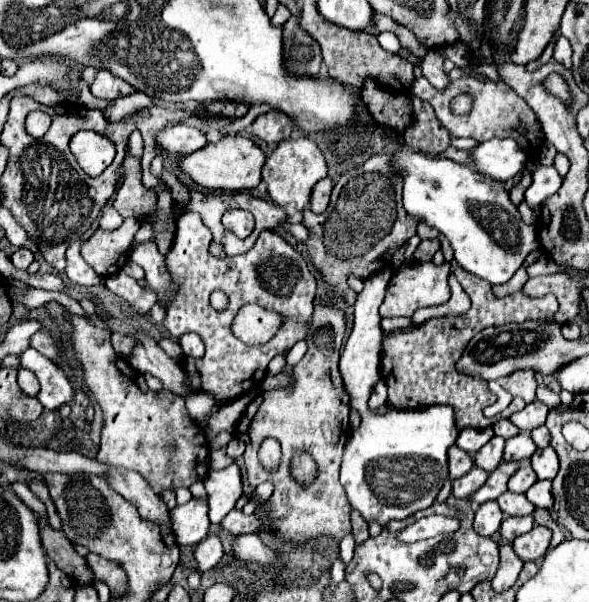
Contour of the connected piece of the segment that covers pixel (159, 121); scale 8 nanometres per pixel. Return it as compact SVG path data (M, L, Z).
M158 105L144 109L144 111L138 111L134 115L134 121L136 121L136 125L138 125L138 129L140 129L140 133L146 141L146 147L144 147L144 153L142 153L142 173L144 173L142 181L144 181L146 187L150 187L150 189L166 187L166 183L160 177L156 177L150 169L150 163L156 157L156 133L162 127L166 127L168 123L182 123L188 115L194 115L194 113L184 111L184 109L168 111L168 109L158 107Z

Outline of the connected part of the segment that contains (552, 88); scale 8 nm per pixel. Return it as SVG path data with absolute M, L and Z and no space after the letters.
M550 73L548 79L544 81L544 87L546 87L546 91L548 91L550 95L562 99L562 103L570 107L570 103L572 103L572 93L570 93L568 83L562 79L562 75L558 75L558 73Z

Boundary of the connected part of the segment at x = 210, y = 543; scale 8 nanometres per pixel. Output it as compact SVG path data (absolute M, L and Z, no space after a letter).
M206 537L204 541L200 541L194 551L194 557L198 561L198 571L210 571L212 567L218 565L222 555L224 551L218 537Z

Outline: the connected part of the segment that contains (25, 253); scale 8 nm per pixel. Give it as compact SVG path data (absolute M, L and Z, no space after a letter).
M18 249L18 251L10 257L10 261L14 263L16 269L28 269L28 265L34 261L34 255L32 255L28 249Z

